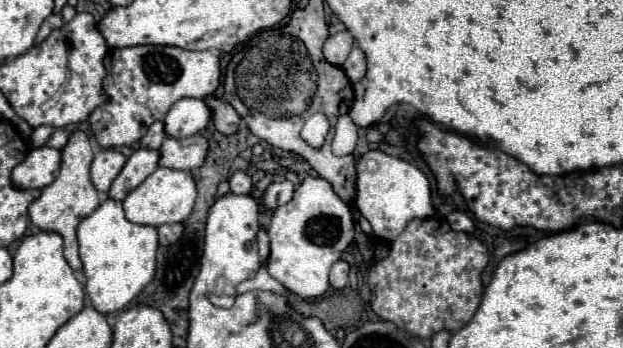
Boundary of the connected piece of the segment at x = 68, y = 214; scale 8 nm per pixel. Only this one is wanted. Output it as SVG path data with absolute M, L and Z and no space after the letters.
M75 131L71 133L67 145L61 149L61 171L55 177L55 181L47 187L41 189L41 195L29 205L29 217L31 223L37 225L43 231L57 231L65 245L63 245L63 255L67 259L67 263L71 265L71 269L81 269L81 259L79 259L79 245L77 245L77 225L81 223L81 219L85 219L89 213L93 213L99 203L99 191L95 189L95 185L89 179L89 167L93 161L93 151L89 145L89 137L83 131Z

